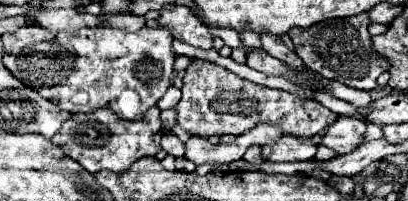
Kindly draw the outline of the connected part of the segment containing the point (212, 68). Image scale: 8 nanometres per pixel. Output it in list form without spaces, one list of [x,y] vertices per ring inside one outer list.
[[[192,60],[192,64],[186,68],[182,100],[176,106],[178,124],[190,136],[200,136],[200,138],[224,136],[224,134],[240,136],[258,124],[272,124],[282,128],[284,134],[294,134],[298,138],[312,138],[338,118],[338,114],[330,112],[320,102],[300,100],[298,96],[284,90],[270,90],[270,88],[246,90],[246,86],[252,84],[248,84],[246,80],[238,78],[236,74],[228,72],[222,66],[216,66],[206,60]]]

